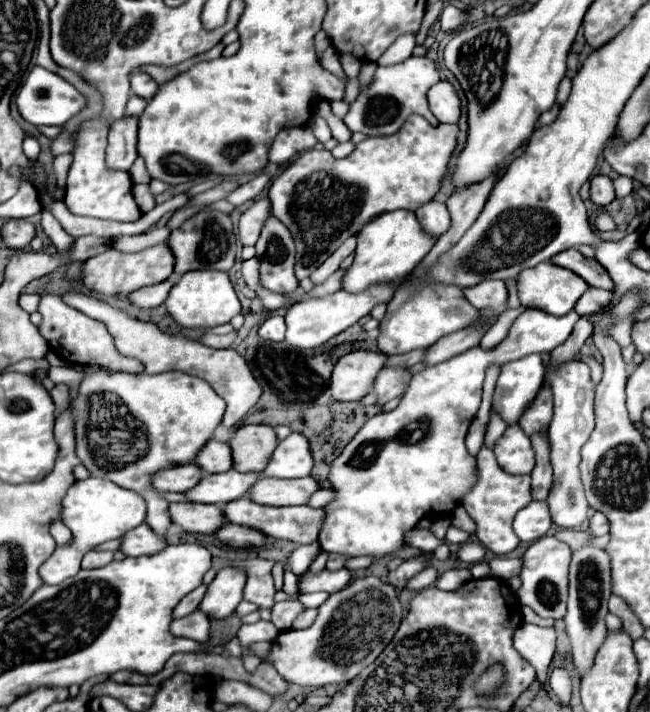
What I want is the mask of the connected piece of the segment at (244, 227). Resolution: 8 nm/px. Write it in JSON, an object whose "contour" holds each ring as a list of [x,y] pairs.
{"contour":[[[269,199],[255,201],[241,217],[239,217],[239,239],[243,245],[255,245],[261,233],[265,219],[271,213]]]}

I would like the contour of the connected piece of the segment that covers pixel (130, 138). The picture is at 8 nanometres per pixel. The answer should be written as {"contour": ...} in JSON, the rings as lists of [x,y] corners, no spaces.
{"contour":[[[123,117],[109,129],[107,165],[115,171],[129,171],[137,159],[137,117]]]}

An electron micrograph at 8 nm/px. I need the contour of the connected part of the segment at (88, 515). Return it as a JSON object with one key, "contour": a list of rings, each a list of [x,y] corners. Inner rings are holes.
{"contour":[[[87,477],[83,481],[75,481],[73,487],[69,487],[61,505],[61,521],[67,525],[73,537],[69,543],[59,545],[47,559],[47,563],[39,569],[45,585],[57,585],[77,575],[85,553],[105,541],[119,539],[133,527],[141,525],[145,521],[145,501],[135,491],[127,491],[123,487],[117,487],[115,483],[109,483],[109,479]]]}

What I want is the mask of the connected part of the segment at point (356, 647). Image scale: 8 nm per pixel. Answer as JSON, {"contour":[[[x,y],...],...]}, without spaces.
{"contour":[[[377,577],[355,579],[349,587],[333,593],[307,629],[279,631],[263,661],[271,663],[287,681],[301,687],[339,685],[355,679],[371,665],[393,639],[403,617],[397,591]]]}

